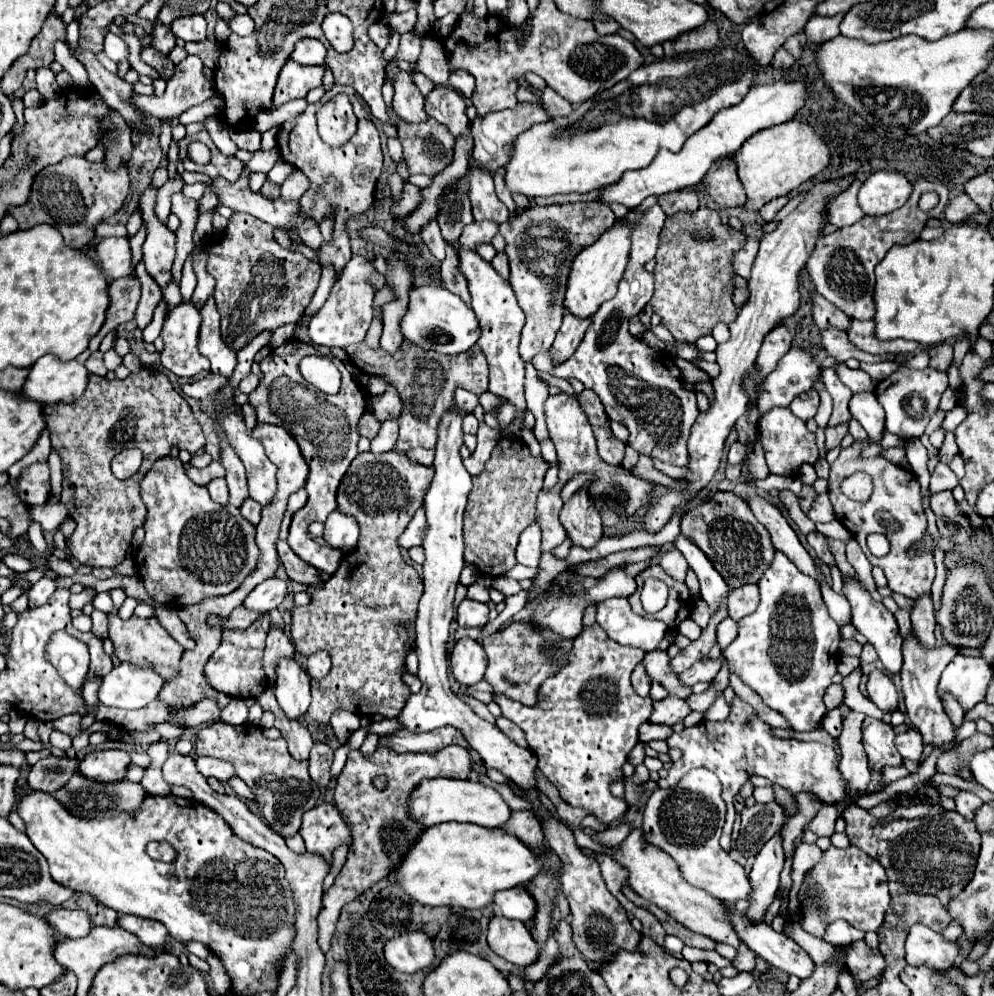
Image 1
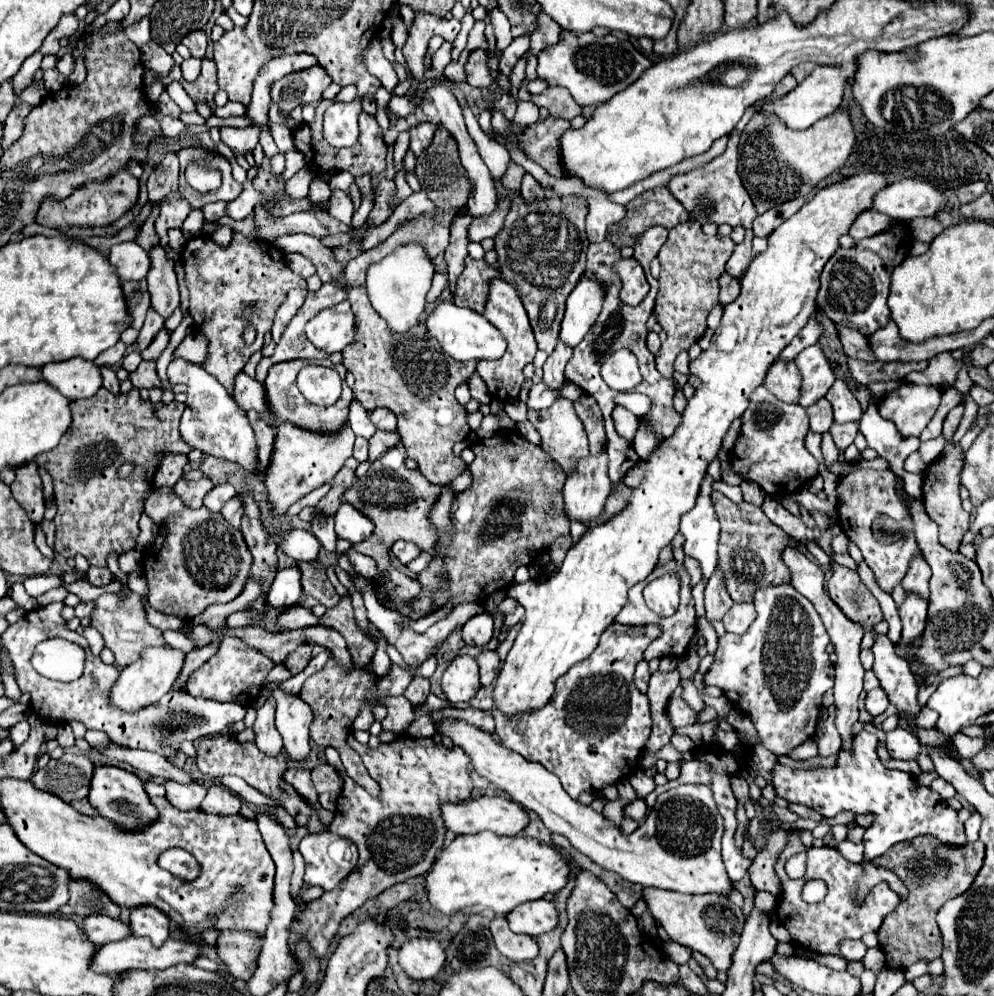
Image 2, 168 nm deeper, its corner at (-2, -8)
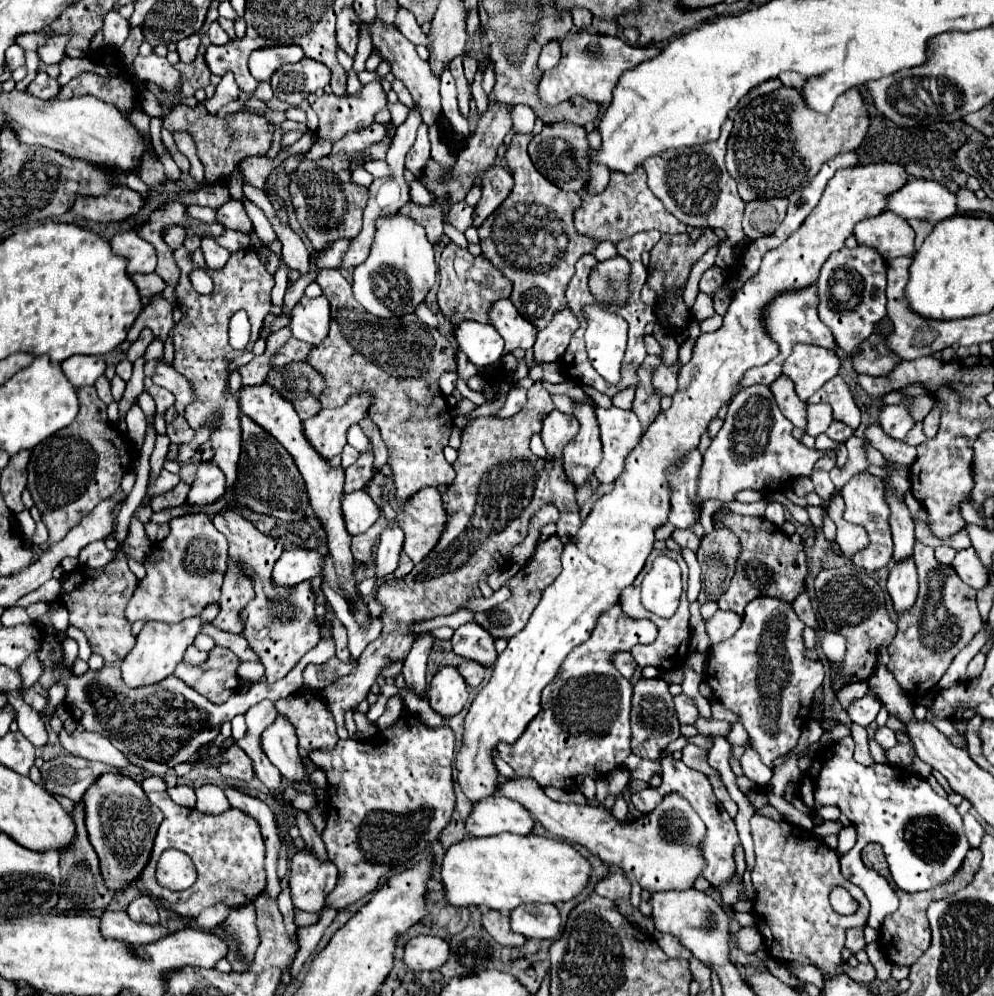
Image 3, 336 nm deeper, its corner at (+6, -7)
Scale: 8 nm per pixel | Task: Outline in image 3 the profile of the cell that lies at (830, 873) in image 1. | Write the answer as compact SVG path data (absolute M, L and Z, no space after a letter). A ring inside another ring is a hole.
M753 815L751 835L755 843L755 867L751 871L751 881L757 891L753 899L753 917L755 927L763 935L769 957L791 965L813 965L821 971L823 979L839 975L843 963L841 949L845 947L845 929L867 925L867 897L859 887L843 879L839 871L839 855L821 839L809 837L809 831L787 821L773 821L763 815ZM835 885L845 887L859 903L853 915L839 915L833 911L829 893Z

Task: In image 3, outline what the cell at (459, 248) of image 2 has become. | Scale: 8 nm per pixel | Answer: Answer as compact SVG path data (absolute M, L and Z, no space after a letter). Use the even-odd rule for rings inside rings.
M465 201L461 203L455 203L451 205L451 211L449 211L449 223L453 227L457 227L459 231L465 231L467 227L473 225L473 207L469 207Z

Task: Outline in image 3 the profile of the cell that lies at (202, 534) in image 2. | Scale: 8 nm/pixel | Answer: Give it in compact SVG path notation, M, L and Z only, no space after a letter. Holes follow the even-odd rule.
M185 515L169 523L171 533L153 545L145 561L145 579L137 585L125 607L125 617L133 621L165 621L179 623L181 619L199 615L205 605L217 603L221 583L227 573L227 539L221 535L207 515Z

